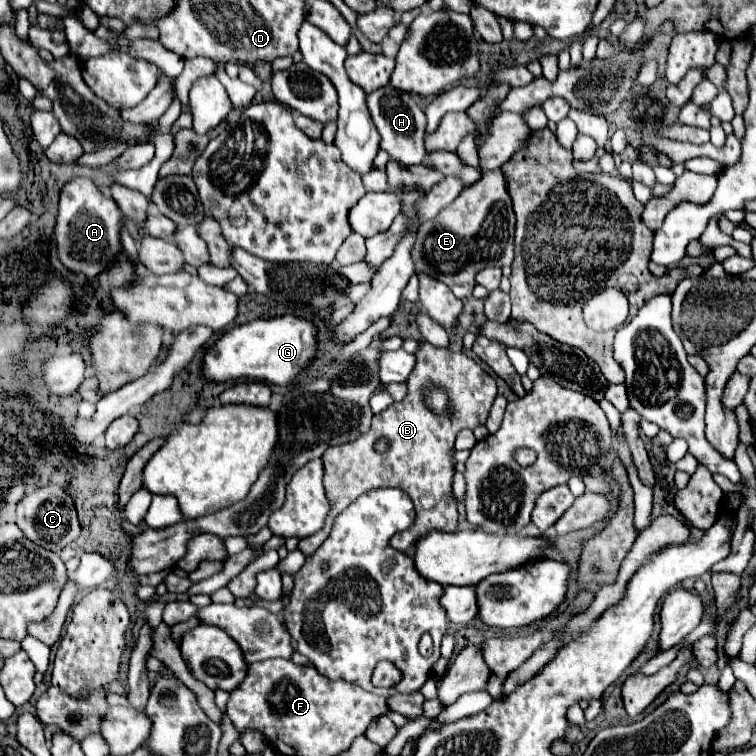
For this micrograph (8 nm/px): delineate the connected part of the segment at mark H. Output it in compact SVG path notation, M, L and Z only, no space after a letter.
M385 85L383 89L377 89L365 97L367 109L371 113L371 119L381 135L379 147L389 153L391 159L403 163L403 165L415 165L425 159L425 145L423 145L423 135L425 135L425 115L423 111L415 105L409 93L397 91L391 85Z

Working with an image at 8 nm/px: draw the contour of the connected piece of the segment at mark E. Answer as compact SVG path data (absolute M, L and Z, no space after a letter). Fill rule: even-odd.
M501 169L483 171L481 179L475 185L467 185L443 213L421 223L413 249L415 271L427 275L431 271L431 277L443 281L459 299L465 299L475 287L479 269L493 263L499 267L513 263L513 233L515 213L507 193L507 175ZM481 225L487 225L487 235L479 233Z

